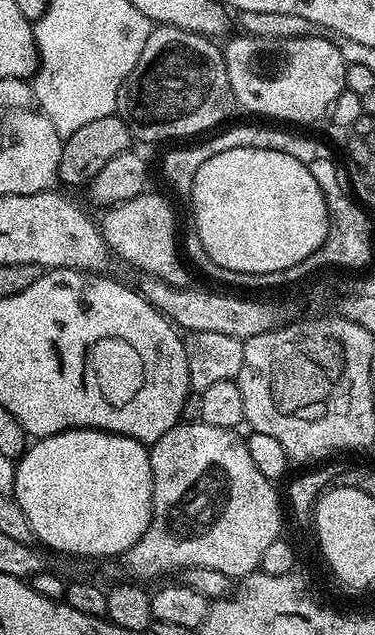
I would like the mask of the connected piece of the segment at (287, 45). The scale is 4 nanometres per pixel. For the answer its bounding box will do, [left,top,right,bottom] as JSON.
[224,34,346,124]

